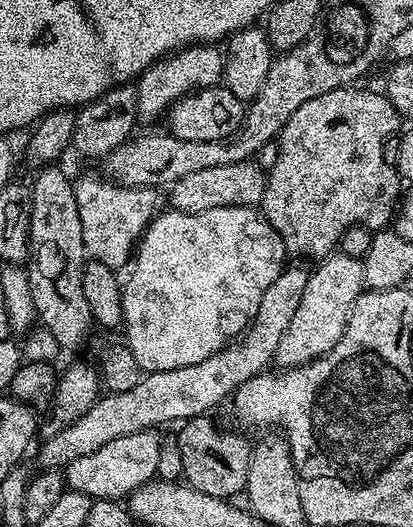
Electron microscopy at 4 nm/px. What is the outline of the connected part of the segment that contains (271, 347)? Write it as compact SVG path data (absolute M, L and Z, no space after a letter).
M292 266L281 270L280 275L262 292L262 300L258 303L258 312L252 321L248 324L248 329L240 335L239 338L231 341L217 352L206 356L206 360L198 360L198 364L186 364L186 368L170 368L169 370L154 370L145 373L141 377L136 387L130 388L127 392L118 392L117 394L105 393L96 399L96 402L86 412L86 416L78 416L69 426L61 426L56 433L47 439L48 443L44 446L44 451L40 454L40 470L60 470L66 468L78 456L86 456L89 452L98 452L102 444L110 444L110 440L118 440L118 436L130 436L130 432L139 430L150 430L160 428L163 422L183 423L190 418L205 417L215 406L220 406L231 399L235 392L246 380L254 376L265 373L273 365L276 353L278 352L278 343L286 332L290 320L294 317L294 311L298 309L298 304L302 300L302 292L306 292L306 280L308 279L309 267Z

